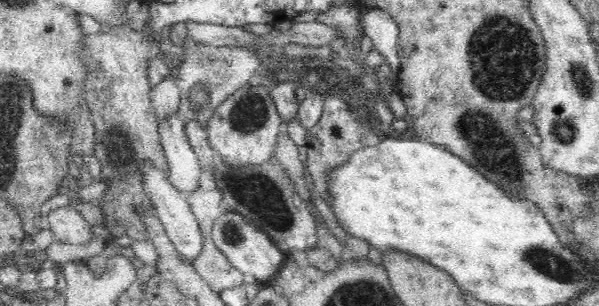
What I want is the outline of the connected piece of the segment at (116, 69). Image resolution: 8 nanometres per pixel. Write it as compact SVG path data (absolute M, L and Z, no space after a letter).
M120 22L98 33L82 33L77 43L77 57L85 71L82 94L90 109L96 134L94 156L103 169L102 182L109 183L97 204L104 221L110 225L124 225L126 234L134 241L147 240L145 225L135 213L135 205L142 204L146 212L153 213L153 209L149 197L142 190L138 164L146 159L168 174L159 135L160 124L149 102L152 86L147 76L148 63L161 52L160 41L144 37L128 22Z

